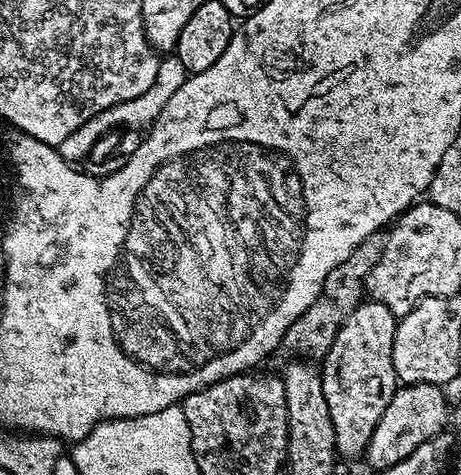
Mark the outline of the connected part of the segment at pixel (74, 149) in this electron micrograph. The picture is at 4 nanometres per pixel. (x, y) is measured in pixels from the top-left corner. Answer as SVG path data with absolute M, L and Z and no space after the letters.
M174 56L165 57L160 63L160 71L154 84L150 84L150 88L146 88L146 92L142 96L138 96L134 100L126 100L122 104L114 104L114 108L106 108L106 112L98 112L98 116L90 116L90 120L86 120L86 124L82 124L82 128L70 132L70 136L66 136L66 140L62 140L62 144L58 148L60 154L68 162L76 164L79 163L79 158L86 157L99 144L103 134L108 134L111 130L147 131L162 112L162 108L166 108L166 100L170 100L170 96L174 96L174 92L178 92L178 88L182 88L182 84L189 77L182 60L178 60Z

